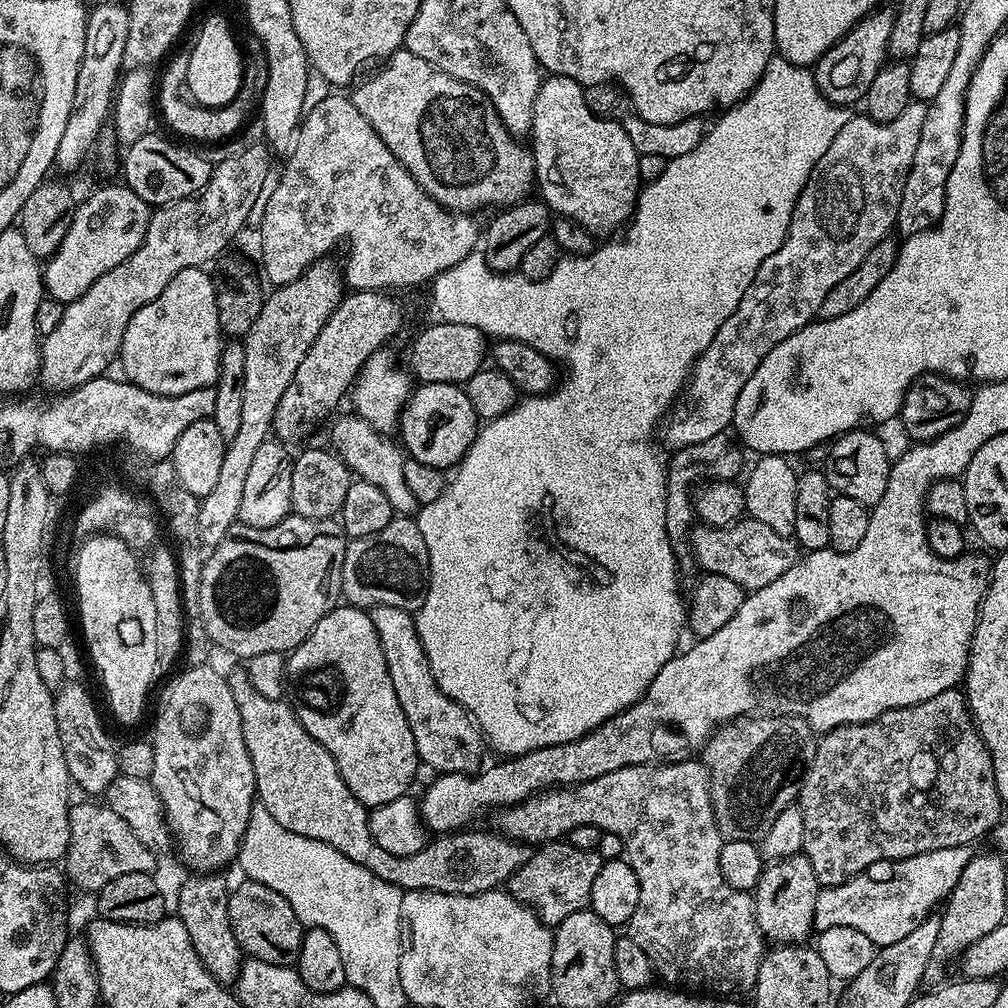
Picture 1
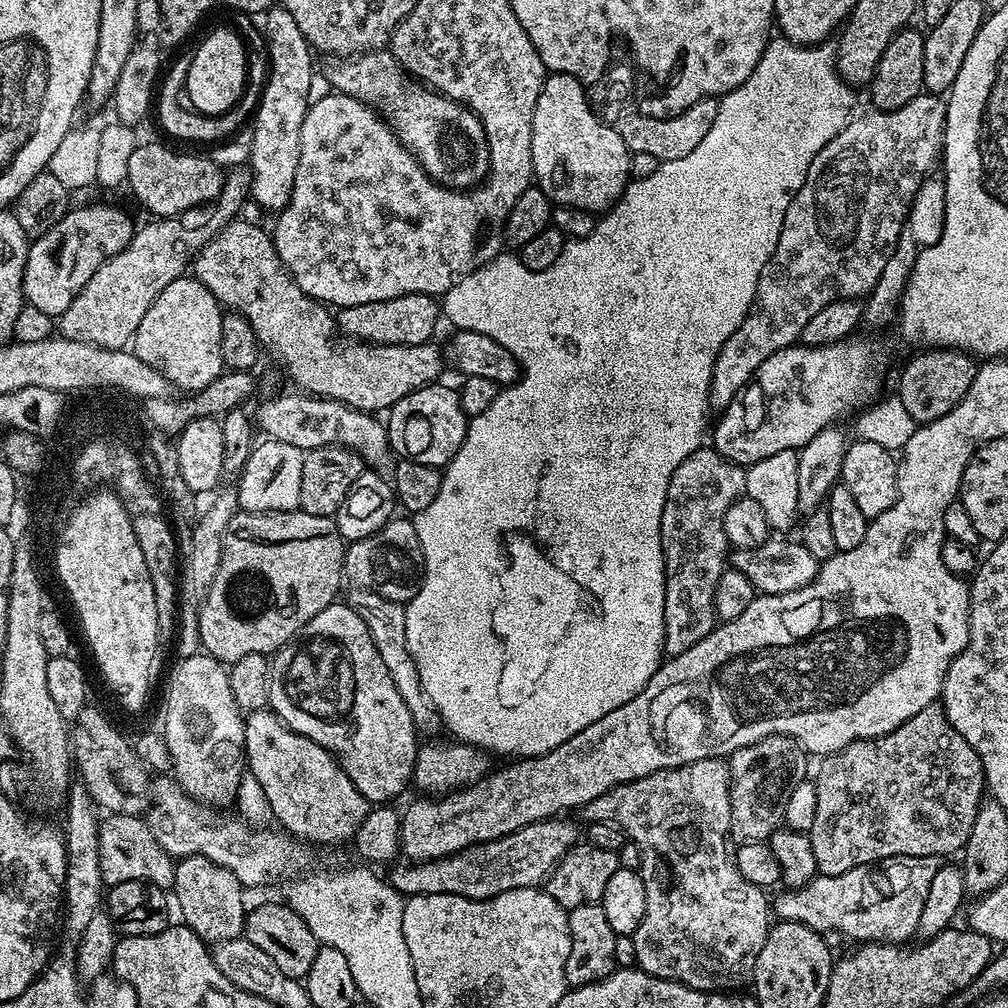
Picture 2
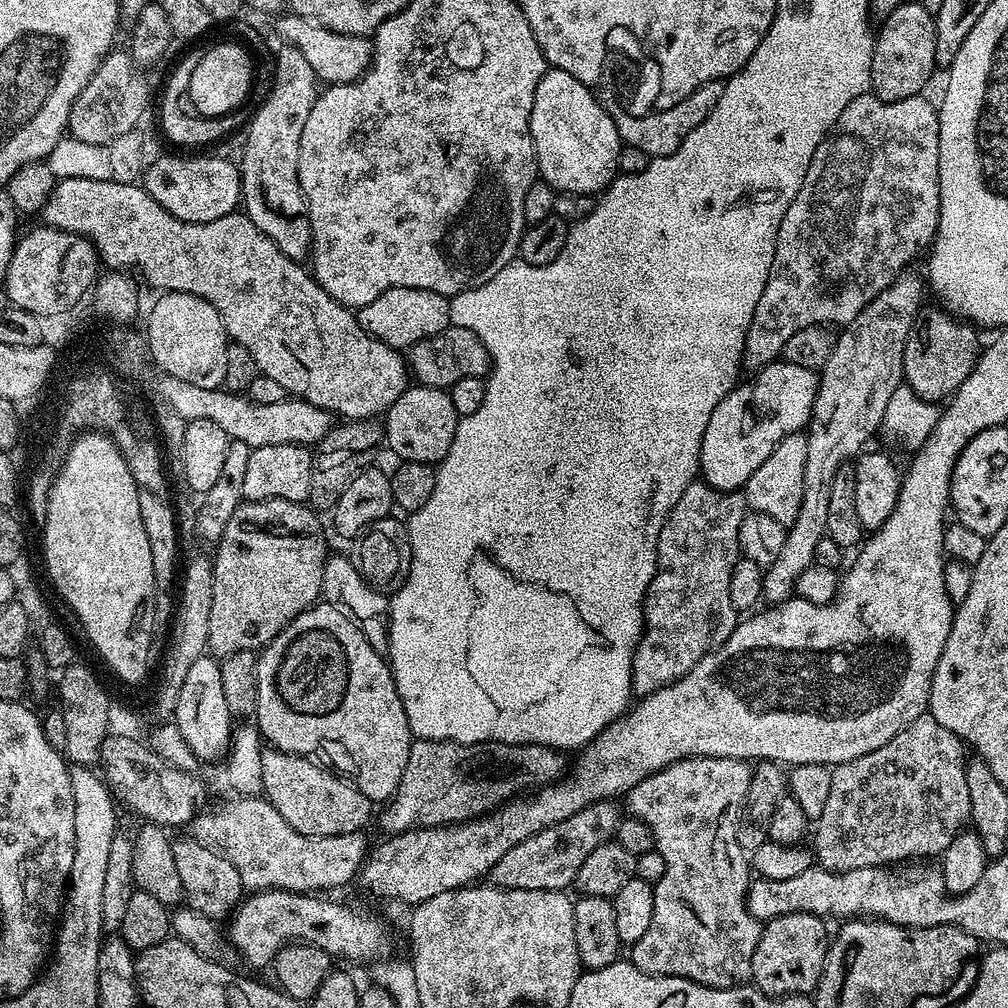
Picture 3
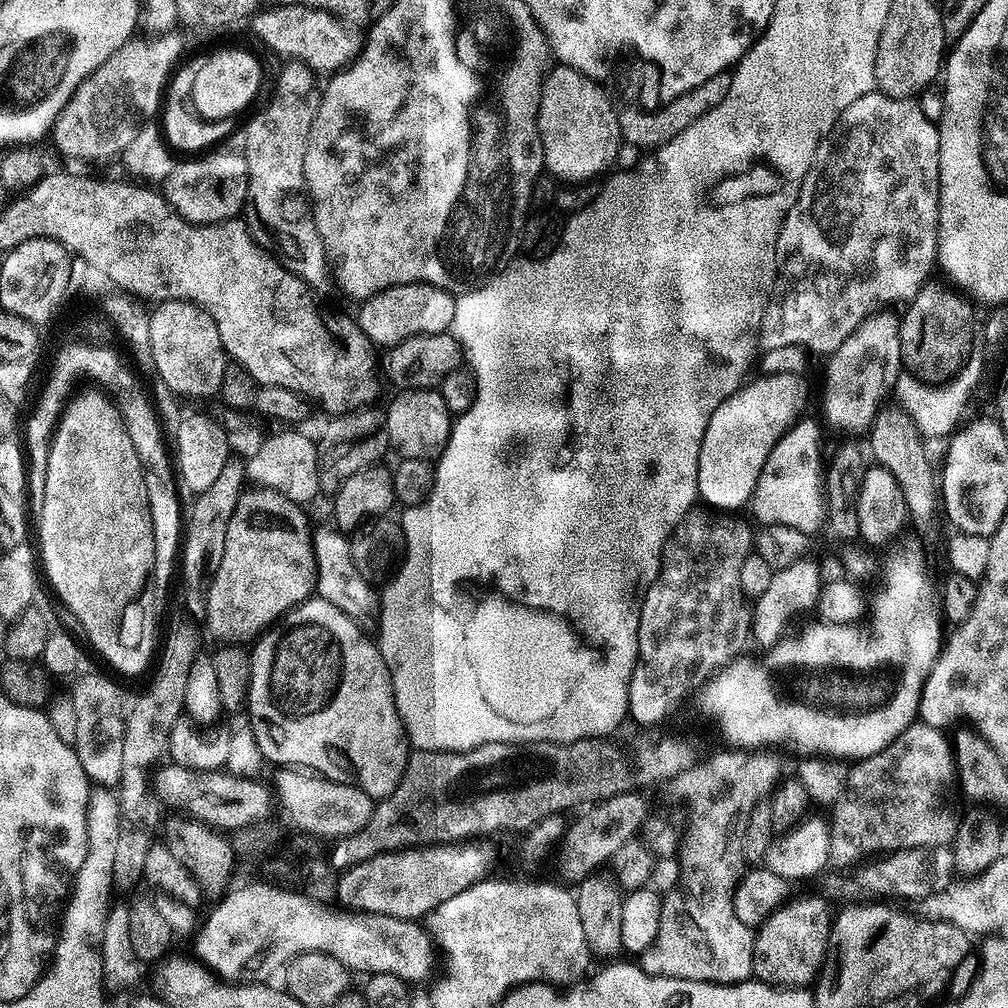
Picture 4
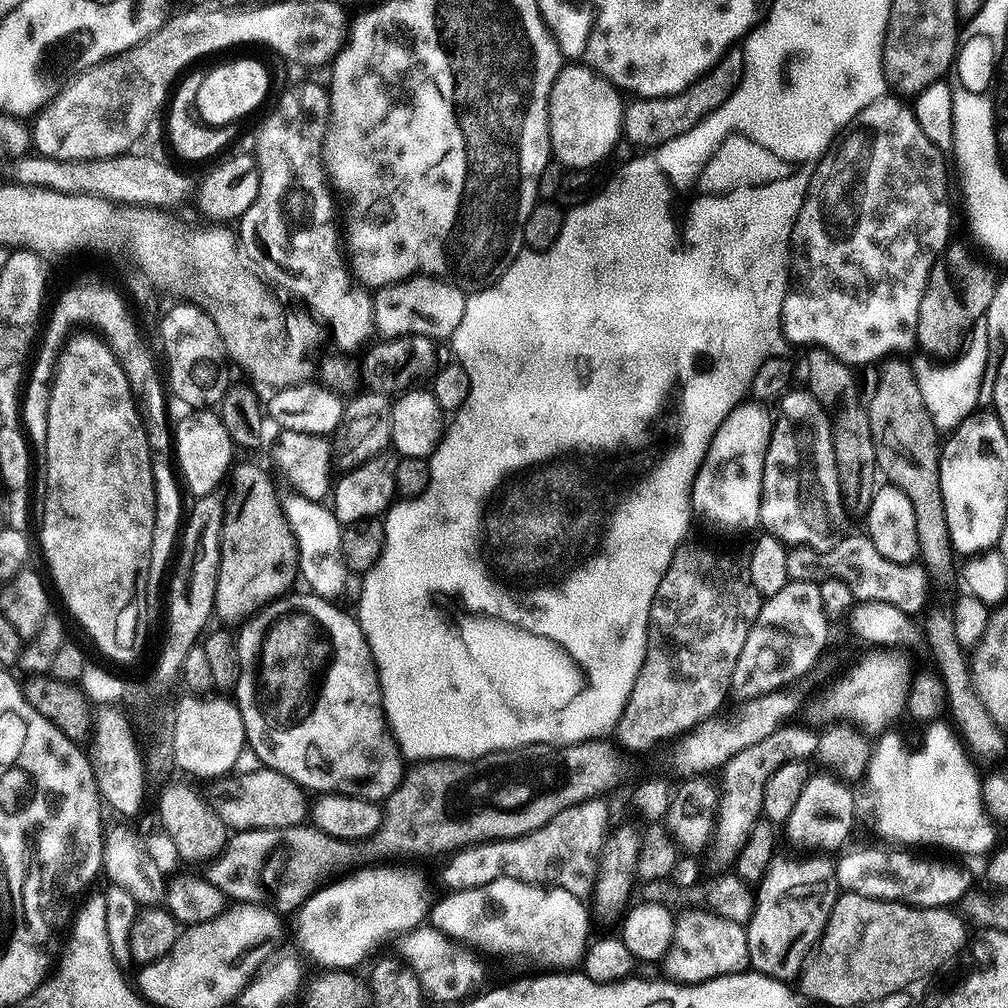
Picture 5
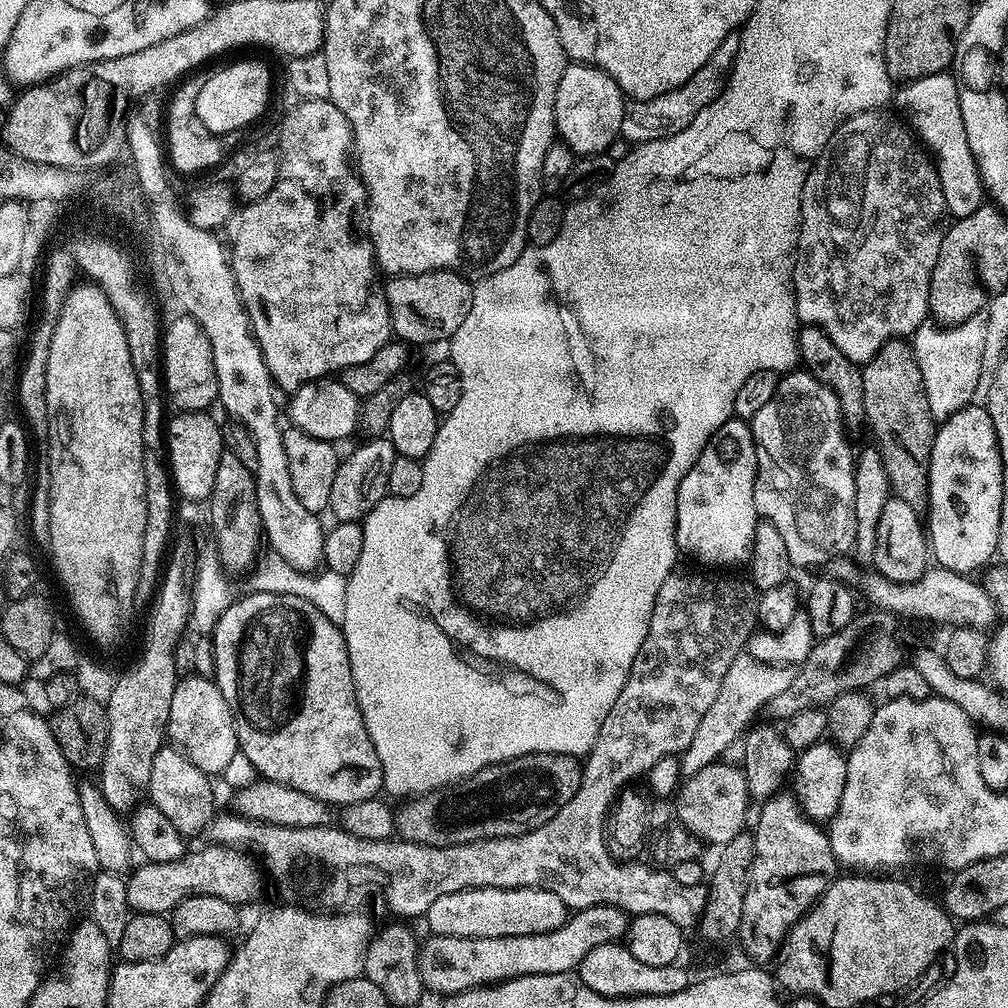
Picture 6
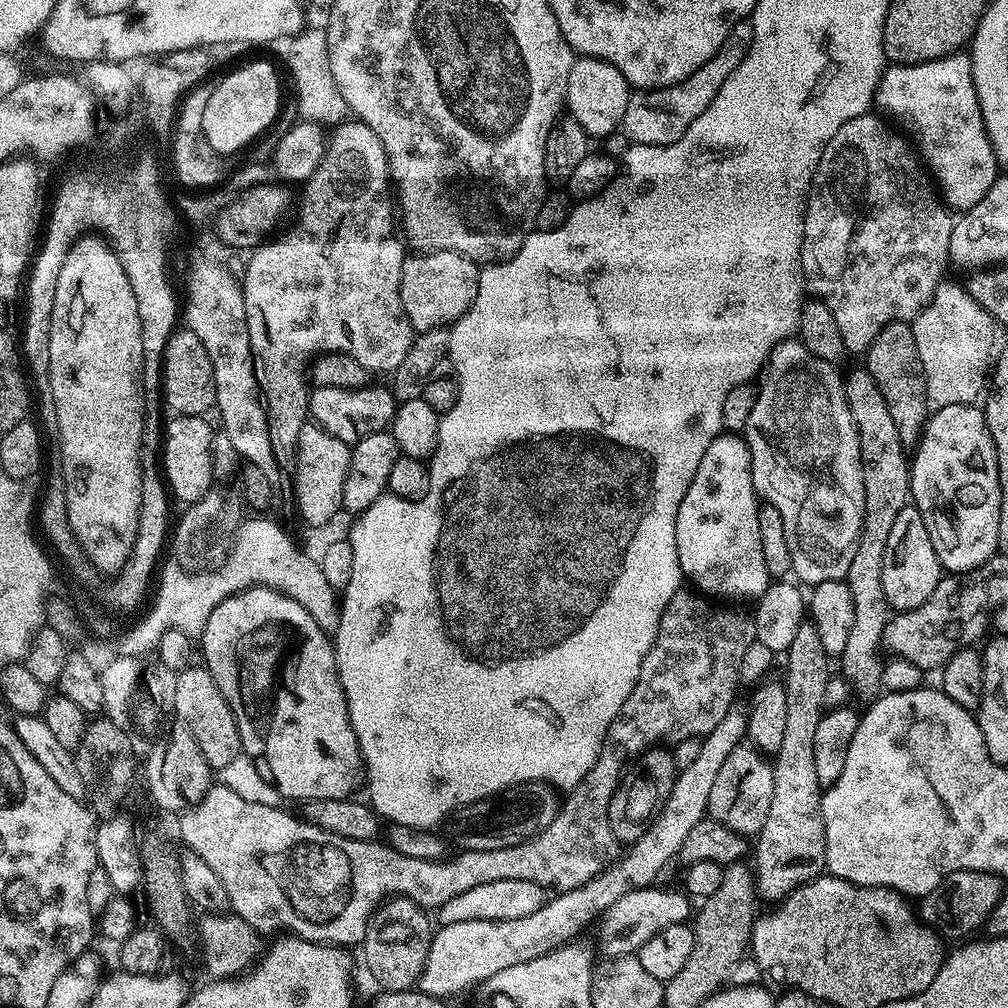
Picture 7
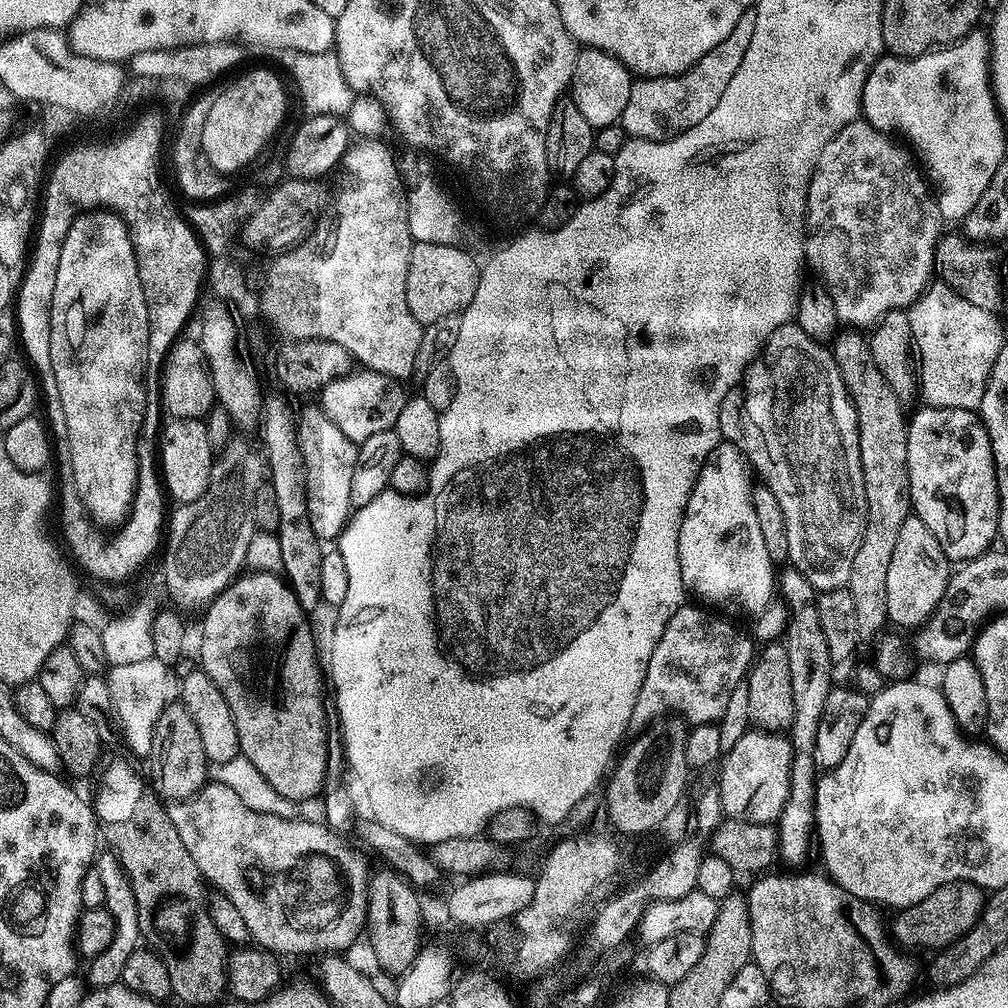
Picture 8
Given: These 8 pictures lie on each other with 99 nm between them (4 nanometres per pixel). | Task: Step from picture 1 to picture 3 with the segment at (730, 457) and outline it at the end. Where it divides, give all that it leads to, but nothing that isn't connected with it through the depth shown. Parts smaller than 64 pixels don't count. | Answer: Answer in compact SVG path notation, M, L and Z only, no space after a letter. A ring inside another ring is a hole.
M693 482L686 486L686 490L682 490L682 498L678 498L674 510L670 510L670 514L664 517L664 525L658 534L658 542L656 543L656 573L650 582L648 593L644 595L644 633L640 635L640 641L632 659L632 690L637 697L649 696L652 692L670 686L675 680L681 680L703 656L708 655L709 652L716 648L721 648L726 642L726 638L730 638L730 634L736 629L738 613L734 602L730 602L730 578L734 574L734 566L742 559L740 527L745 515L746 501L743 491L719 492L717 488L711 488L710 485L703 482Z

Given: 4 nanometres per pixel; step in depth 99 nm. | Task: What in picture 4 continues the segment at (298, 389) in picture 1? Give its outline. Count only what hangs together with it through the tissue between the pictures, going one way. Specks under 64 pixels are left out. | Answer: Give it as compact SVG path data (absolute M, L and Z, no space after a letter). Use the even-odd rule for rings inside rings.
M403 284L382 290L359 305L358 323L373 345L387 350L411 336L449 331L454 322L456 296L429 284Z

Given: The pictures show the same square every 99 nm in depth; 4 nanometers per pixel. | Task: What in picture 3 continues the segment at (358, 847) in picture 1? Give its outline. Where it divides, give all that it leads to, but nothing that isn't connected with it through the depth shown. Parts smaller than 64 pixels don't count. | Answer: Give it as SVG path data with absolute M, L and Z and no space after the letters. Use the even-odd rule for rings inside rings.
M271 746L263 749L261 758L263 795L294 830L311 836L337 836L365 827L363 824L374 808L373 801L345 777L315 759L279 752ZM597 800L595 804L578 810L578 814L558 822L558 826L536 832L526 838L526 842L518 842L518 846L506 850L506 854L494 862L490 873L491 887L543 892L567 889L567 884L575 881L582 862L586 862L598 846L609 843L615 837L622 813L614 805L612 800Z

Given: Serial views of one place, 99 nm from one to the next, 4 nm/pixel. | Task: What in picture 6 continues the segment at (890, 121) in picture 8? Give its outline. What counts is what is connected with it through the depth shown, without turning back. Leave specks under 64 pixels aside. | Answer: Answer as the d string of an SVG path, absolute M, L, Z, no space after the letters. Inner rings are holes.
M943 71L930 74L926 78L907 81L901 87L904 89L895 93L894 104L900 107L899 115L935 163L947 215L961 220L974 214L974 210L978 210L980 205L985 203L986 189L984 179L980 176L979 164L966 136L960 105L960 85L955 75L948 75L947 71Z

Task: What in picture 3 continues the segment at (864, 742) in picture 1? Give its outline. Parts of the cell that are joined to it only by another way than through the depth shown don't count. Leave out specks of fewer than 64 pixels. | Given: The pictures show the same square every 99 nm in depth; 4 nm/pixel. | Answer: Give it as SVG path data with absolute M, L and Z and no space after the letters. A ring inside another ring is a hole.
M930 714L914 718L910 726L906 726L886 746L878 746L878 750L870 750L870 754L862 754L862 758L854 758L845 764L838 764L832 768L830 778L830 795L826 801L826 810L822 810L820 819L815 821L814 834L816 830L816 848L814 847L814 860L817 865L831 872L849 872L850 870L862 870L863 868L879 868L881 866L895 865L895 860L908 860L911 856L933 856L939 857L954 842L954 838L965 831L971 814L969 787L966 784L966 745L959 740L946 726L940 725Z

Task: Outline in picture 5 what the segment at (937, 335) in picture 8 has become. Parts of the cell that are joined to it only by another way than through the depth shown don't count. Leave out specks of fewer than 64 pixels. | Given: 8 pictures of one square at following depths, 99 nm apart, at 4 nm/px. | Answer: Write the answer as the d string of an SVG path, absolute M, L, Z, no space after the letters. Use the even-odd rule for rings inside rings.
M982 322L973 326L962 351L947 362L941 362L928 354L919 355L911 357L910 363L914 370L914 378L918 378L918 390L922 390L922 402L926 402L926 410L930 410L937 429L957 428L978 408L978 392L987 358L986 326Z

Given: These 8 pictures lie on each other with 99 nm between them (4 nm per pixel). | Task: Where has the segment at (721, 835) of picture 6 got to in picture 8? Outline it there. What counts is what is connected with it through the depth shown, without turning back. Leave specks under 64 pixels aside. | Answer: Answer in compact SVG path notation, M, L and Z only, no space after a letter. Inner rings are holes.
M751 730L744 732L732 744L732 749L723 753L719 761L720 788L718 795L720 810L725 817L733 820L749 820L755 824L772 824L780 819L780 810L788 797L790 782L789 766L792 764L792 741L787 735L774 732Z

